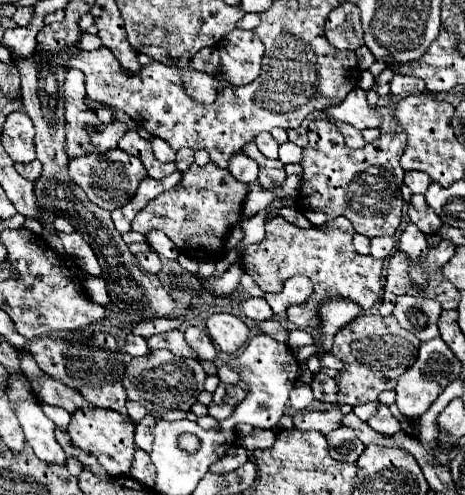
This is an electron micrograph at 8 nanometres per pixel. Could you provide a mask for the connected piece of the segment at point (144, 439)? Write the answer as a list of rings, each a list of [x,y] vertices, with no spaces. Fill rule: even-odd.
[[[146,415],[142,421],[136,423],[136,447],[144,449],[150,453],[152,441],[154,441],[154,425],[156,419],[152,415]]]

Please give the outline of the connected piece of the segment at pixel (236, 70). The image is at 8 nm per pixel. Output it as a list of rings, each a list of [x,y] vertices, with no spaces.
[[[234,29],[218,43],[222,77],[232,85],[252,83],[262,69],[264,43],[256,37],[254,31]]]

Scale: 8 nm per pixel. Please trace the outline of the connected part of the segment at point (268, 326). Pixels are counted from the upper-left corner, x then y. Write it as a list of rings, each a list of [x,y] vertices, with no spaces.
[[[270,319],[270,321],[260,321],[260,323],[256,323],[258,325],[258,329],[262,331],[262,333],[268,333],[268,335],[272,335],[274,339],[278,339],[278,341],[284,341],[286,343],[286,339],[288,339],[288,331],[276,321],[276,319]]]

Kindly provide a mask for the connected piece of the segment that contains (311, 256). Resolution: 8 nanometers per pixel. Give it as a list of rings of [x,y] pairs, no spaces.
[[[282,215],[272,217],[266,223],[266,237],[244,249],[242,269],[256,281],[262,291],[280,293],[284,281],[294,275],[306,275],[314,283],[314,293],[302,305],[294,305],[288,309],[288,321],[298,325],[298,329],[314,327],[314,307],[318,299],[326,299],[328,295],[342,295],[362,303],[362,307],[372,309],[380,299],[382,291],[382,261],[372,255],[360,255],[352,245],[354,227],[348,219],[340,217],[340,229],[326,233],[326,227],[300,229],[288,223]]]

